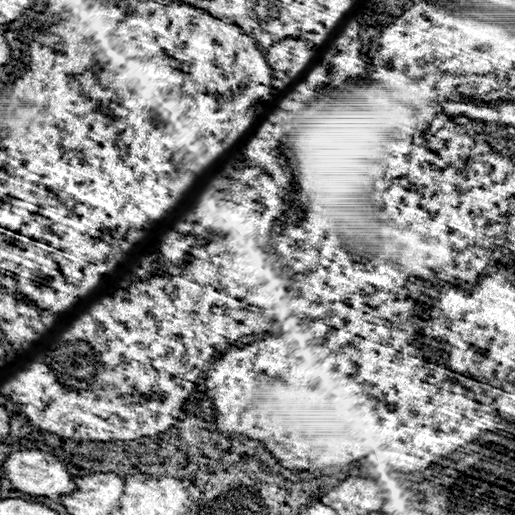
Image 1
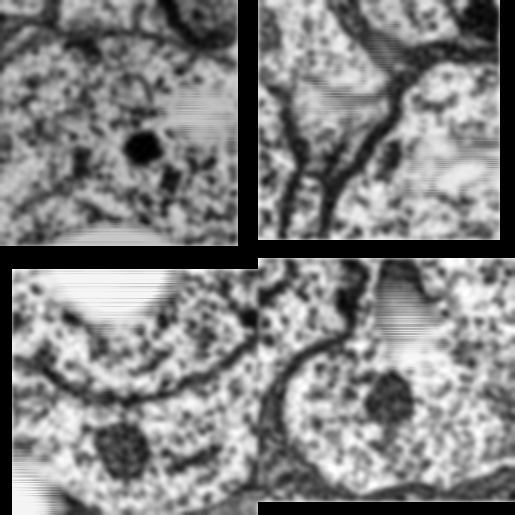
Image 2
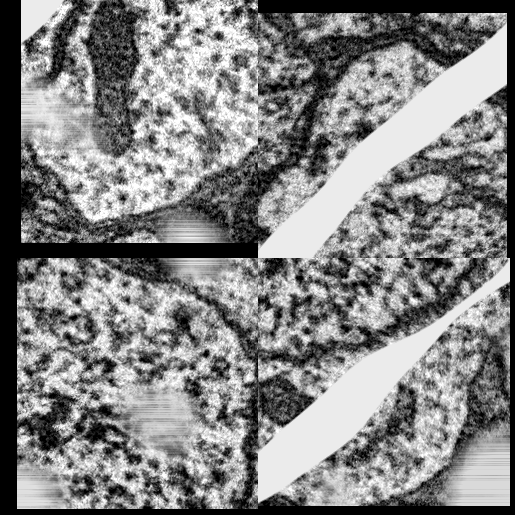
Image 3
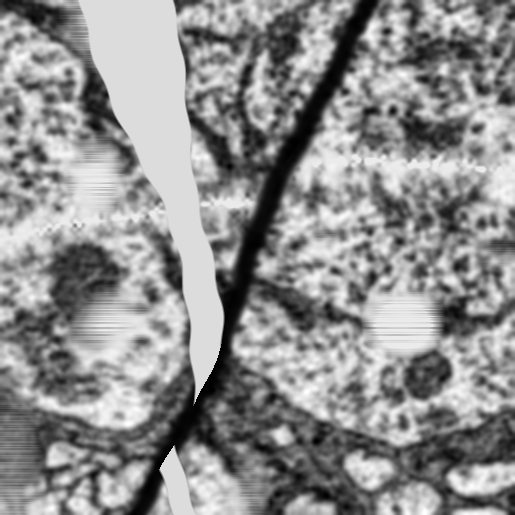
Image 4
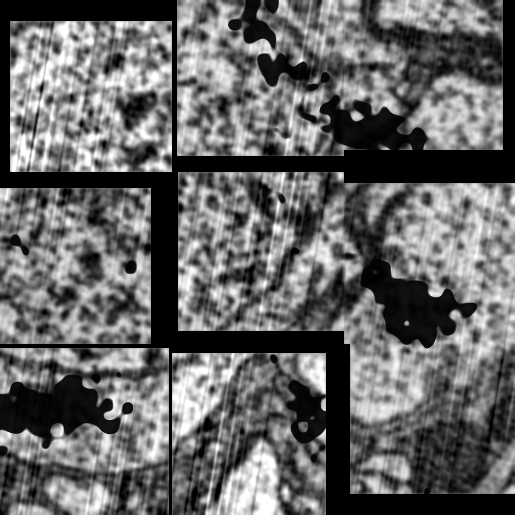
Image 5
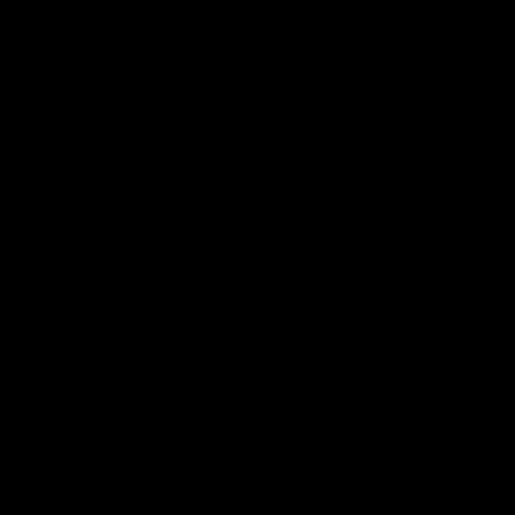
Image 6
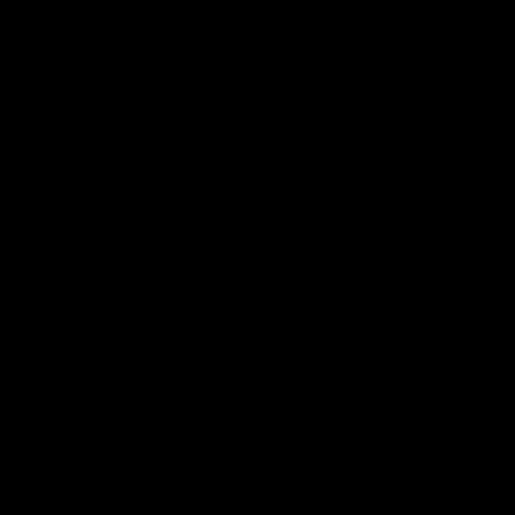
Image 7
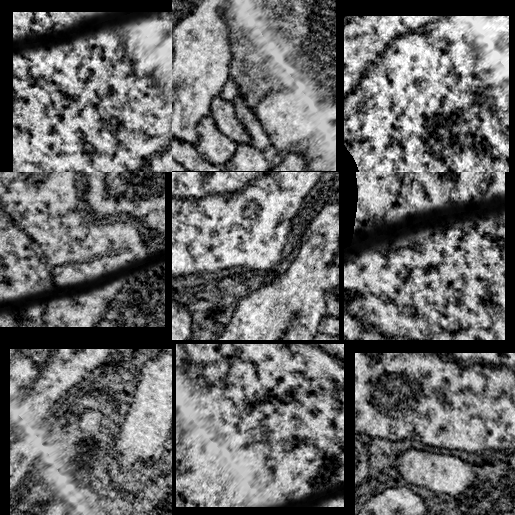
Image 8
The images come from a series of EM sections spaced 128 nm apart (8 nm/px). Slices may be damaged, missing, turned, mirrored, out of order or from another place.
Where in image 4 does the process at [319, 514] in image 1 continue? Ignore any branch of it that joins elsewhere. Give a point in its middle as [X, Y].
[116, 488]

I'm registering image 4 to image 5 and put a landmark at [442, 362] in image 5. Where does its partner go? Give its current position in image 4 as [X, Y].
[7, 334]

